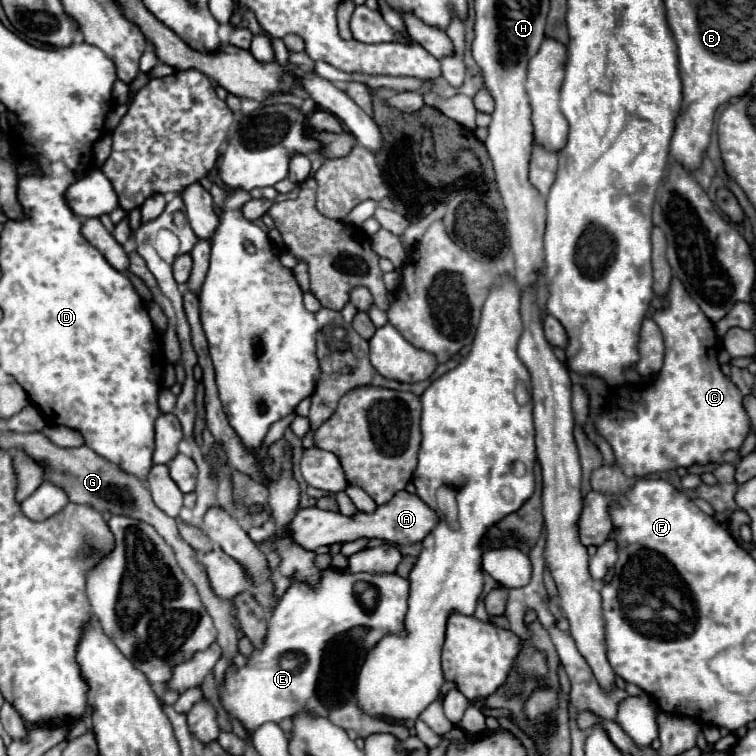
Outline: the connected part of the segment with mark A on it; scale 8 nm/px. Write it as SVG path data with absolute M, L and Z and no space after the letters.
M398 492L392 502L378 506L376 512L364 514L358 512L354 518L342 516L340 512L328 512L320 508L302 508L296 512L296 516L290 520L286 532L292 536L294 544L302 546L304 550L316 550L320 546L332 546L332 544L344 544L358 538L380 538L388 544L398 546L412 546L416 542L422 542L438 524L438 514L424 504L416 494Z

